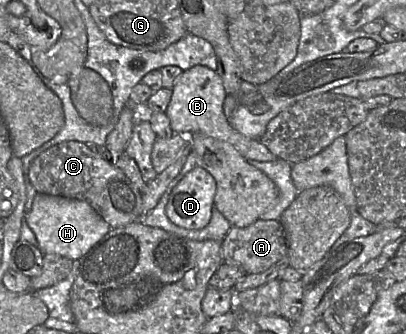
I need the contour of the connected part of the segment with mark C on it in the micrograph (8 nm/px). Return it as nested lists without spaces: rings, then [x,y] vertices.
[[[66,141],[50,147],[33,160],[28,176],[39,193],[88,202],[112,229],[142,218],[142,193],[139,189],[121,169],[83,142]]]

